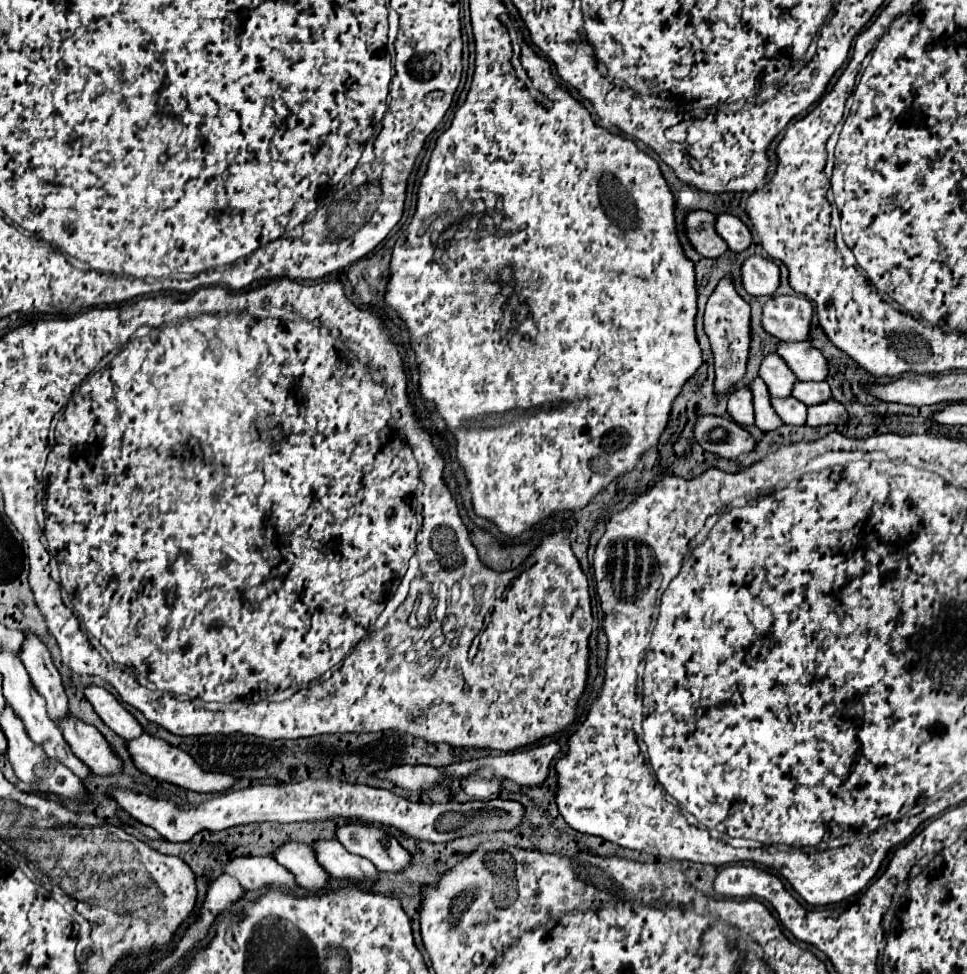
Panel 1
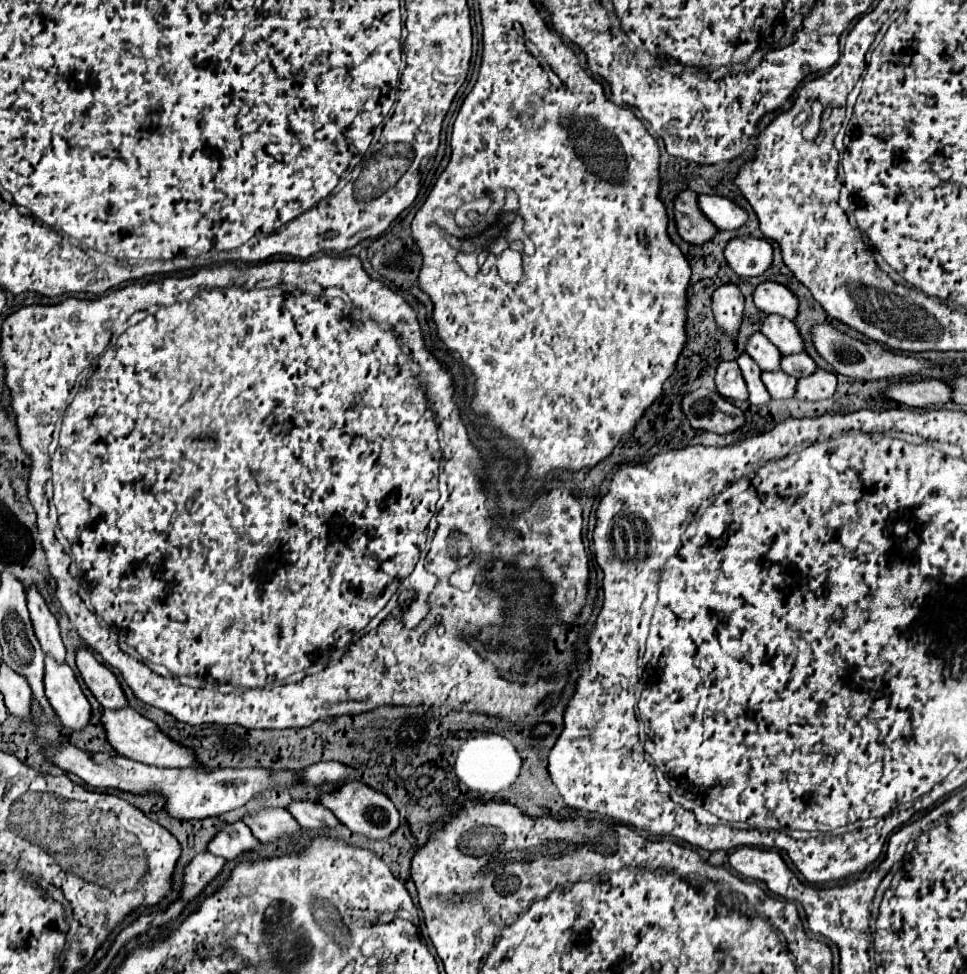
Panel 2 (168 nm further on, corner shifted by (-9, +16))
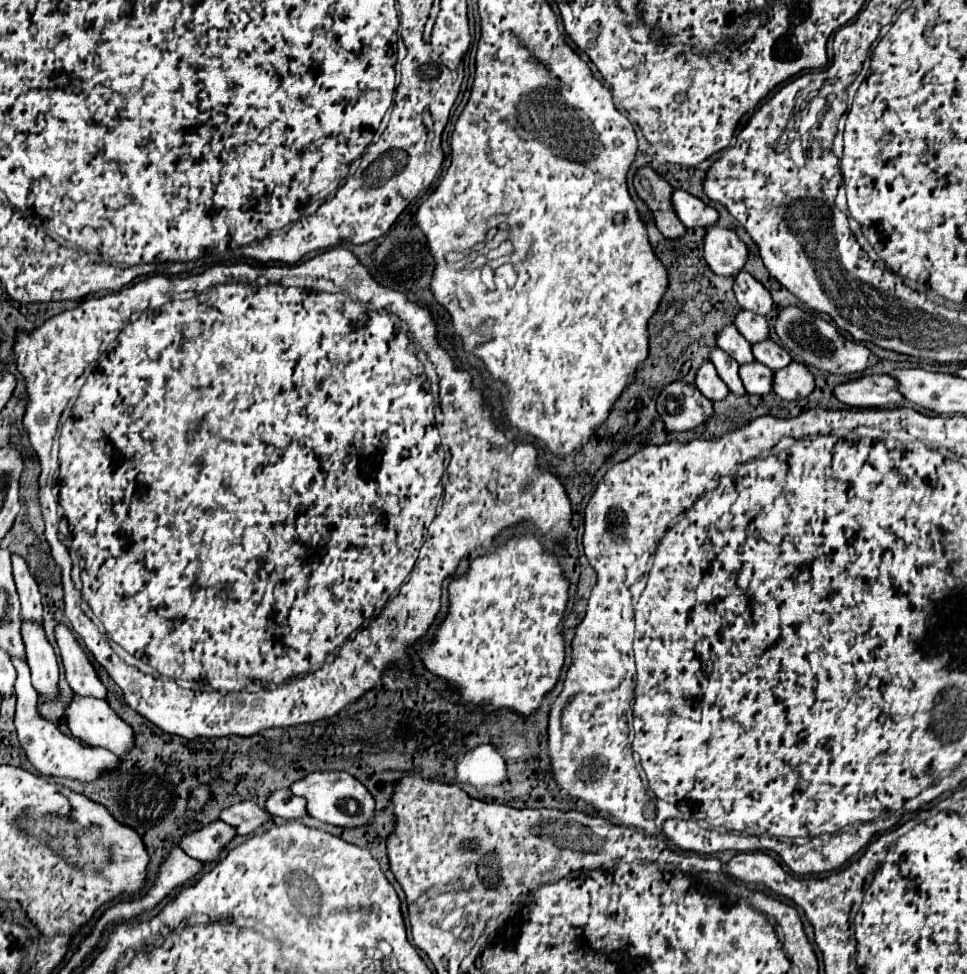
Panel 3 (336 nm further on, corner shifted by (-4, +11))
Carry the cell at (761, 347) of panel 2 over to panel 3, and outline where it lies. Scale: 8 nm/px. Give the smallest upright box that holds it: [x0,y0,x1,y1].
[717,325,753,363]

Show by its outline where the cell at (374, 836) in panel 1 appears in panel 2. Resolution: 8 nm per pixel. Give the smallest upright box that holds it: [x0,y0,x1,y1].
[322,780,400,840]

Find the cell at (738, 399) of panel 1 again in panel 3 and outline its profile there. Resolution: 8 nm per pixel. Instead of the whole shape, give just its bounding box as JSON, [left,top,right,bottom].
[695,361,727,401]

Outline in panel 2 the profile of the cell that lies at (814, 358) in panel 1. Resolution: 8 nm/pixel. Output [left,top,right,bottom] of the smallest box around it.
[762,316,806,356]

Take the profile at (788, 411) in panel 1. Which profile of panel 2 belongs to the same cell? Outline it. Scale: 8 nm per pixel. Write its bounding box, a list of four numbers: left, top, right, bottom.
[762,372,798,400]

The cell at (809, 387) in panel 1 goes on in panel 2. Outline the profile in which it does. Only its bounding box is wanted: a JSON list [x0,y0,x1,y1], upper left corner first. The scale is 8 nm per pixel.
[782,354,816,380]

